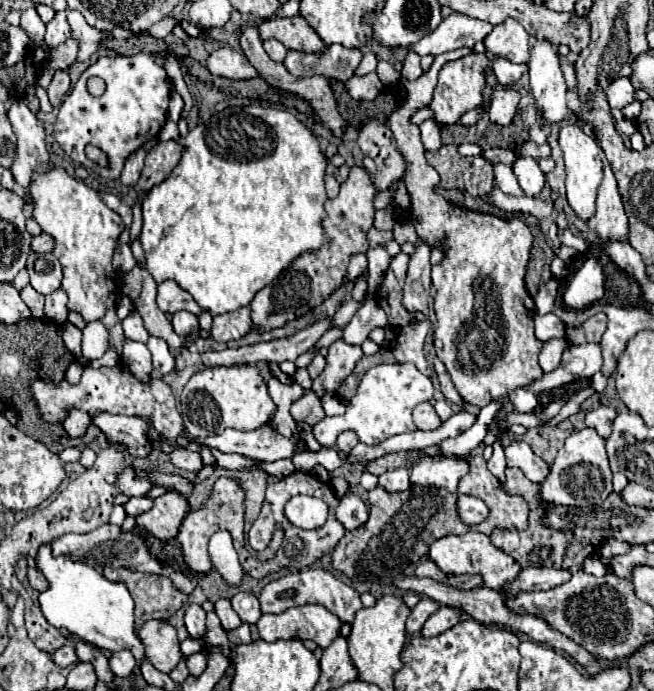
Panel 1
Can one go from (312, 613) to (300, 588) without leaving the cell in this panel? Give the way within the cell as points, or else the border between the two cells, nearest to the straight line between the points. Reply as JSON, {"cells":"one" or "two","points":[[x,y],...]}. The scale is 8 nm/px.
{"cells":"two","points":[[262,614],[280,614],[295,606],[320,604],[329,610],[331,614],[338,616],[342,623]]}

